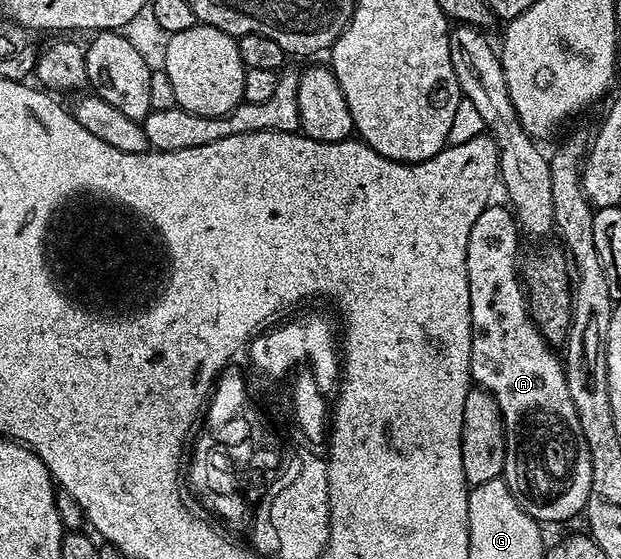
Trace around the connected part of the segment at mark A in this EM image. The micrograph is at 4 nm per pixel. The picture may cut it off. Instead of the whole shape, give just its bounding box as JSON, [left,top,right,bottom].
[467,205,591,523]

